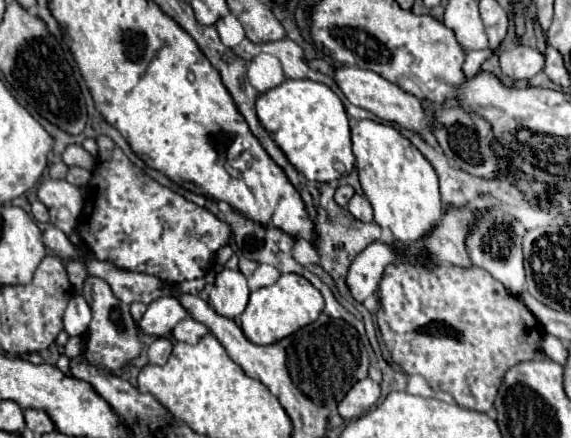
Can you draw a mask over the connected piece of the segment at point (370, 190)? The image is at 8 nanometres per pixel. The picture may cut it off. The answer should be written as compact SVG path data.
M359 121L351 129L355 167L359 173L363 195L369 199L379 227L387 227L399 243L419 243L441 221L441 199L437 191L437 175L431 163L391 125L375 121Z

